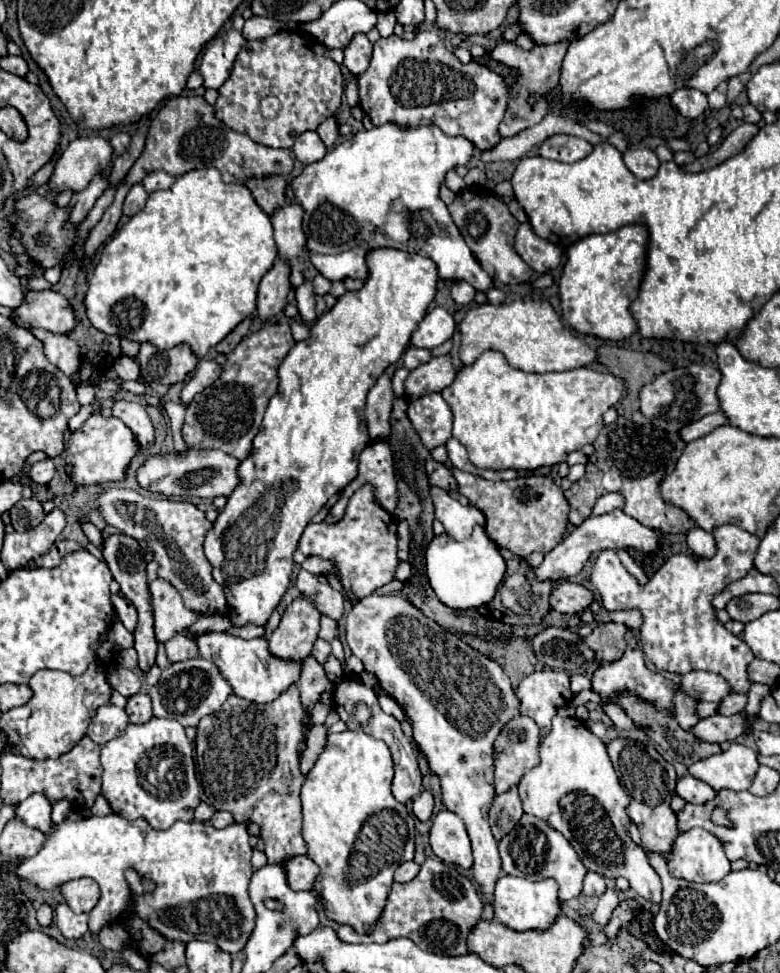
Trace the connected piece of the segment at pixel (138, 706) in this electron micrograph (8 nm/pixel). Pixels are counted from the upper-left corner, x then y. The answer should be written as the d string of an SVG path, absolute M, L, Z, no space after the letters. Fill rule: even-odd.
M135 694L127 700L127 706L125 706L127 714L129 714L129 720L133 724L145 724L153 718L153 712L151 712L151 700L147 694Z

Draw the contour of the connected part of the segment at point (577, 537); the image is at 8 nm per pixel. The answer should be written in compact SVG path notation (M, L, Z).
M613 510L609 514L589 516L567 538L563 538L551 552L545 554L545 560L539 568L535 568L535 574L541 580L563 580L563 578L571 578L571 576L579 574L593 552L601 552L607 548L613 548L613 550L637 548L639 552L647 554L647 552L657 550L657 546L659 546L659 536L655 530L639 524L635 518L627 516L623 510Z

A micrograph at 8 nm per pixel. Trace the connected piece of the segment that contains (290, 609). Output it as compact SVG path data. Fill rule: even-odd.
M309 596L293 600L281 616L279 628L269 638L271 654L285 660L303 660L309 656L319 636L321 612Z

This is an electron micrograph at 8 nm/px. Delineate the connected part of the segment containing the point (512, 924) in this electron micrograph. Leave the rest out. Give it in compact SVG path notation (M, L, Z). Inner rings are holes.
M503 876L497 880L495 886L495 904L493 912L499 922L509 926L511 930L539 930L545 932L553 920L561 914L563 902L559 900L559 888L555 880L539 880L531 882L525 878L515 878L515 876Z

